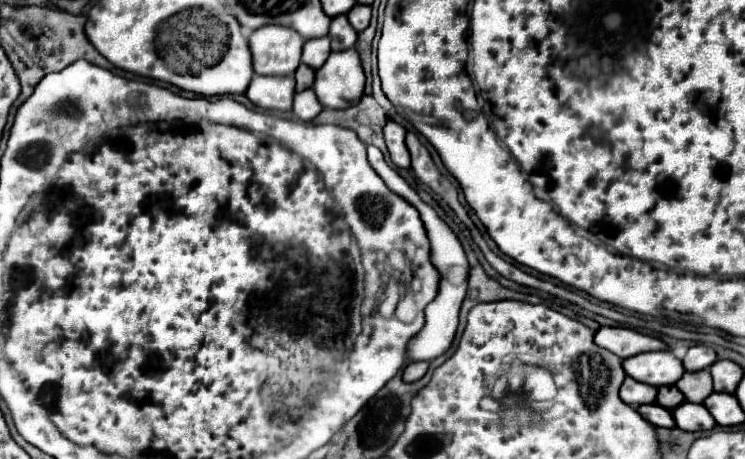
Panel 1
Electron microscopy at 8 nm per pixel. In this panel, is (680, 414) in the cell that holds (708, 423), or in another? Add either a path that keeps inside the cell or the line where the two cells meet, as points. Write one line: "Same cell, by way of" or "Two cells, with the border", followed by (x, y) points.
Same cell, by way of (706, 421)

